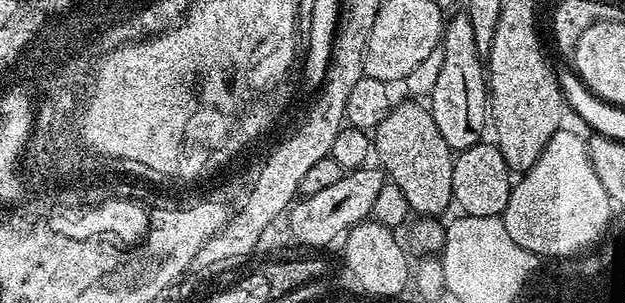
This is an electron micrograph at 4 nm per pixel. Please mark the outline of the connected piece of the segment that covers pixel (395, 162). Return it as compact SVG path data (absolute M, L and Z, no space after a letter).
M422 102L410 103L414 104L395 103L388 118L373 129L372 148L389 183L404 190L411 213L422 218L438 218L446 207L451 207L454 198L452 166L455 153L448 142L444 142L429 107Z

